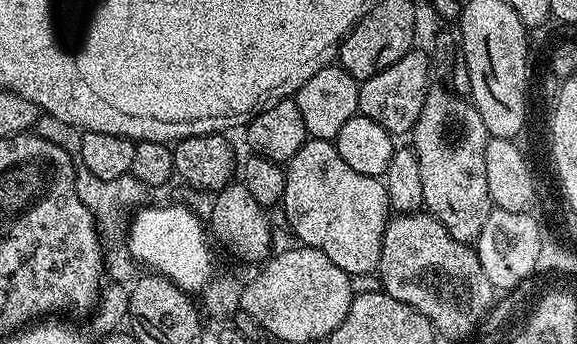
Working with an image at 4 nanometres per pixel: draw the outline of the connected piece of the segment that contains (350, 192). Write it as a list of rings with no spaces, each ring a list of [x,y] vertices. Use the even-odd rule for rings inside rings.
[[[306,138],[305,143],[284,164],[285,188],[280,206],[285,207],[285,219],[289,227],[298,235],[300,242],[306,247],[314,247],[331,257],[331,261],[350,277],[369,275],[381,265],[383,249],[383,233],[391,218],[391,208],[384,182],[376,175],[359,173],[339,157],[336,146],[327,139]]]

